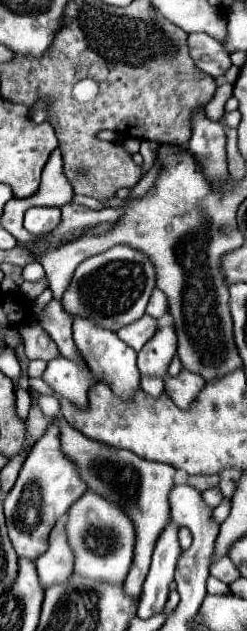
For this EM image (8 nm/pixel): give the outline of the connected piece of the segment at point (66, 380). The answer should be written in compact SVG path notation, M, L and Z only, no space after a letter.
M63 357L49 361L41 379L53 389L53 395L71 401L79 409L89 407L87 391L97 383L87 365Z

